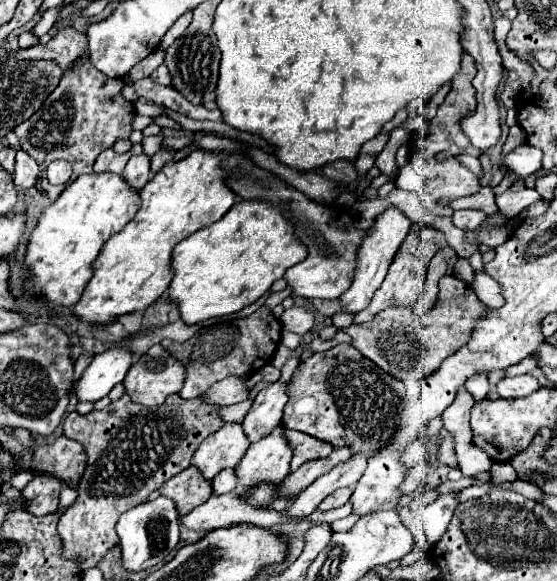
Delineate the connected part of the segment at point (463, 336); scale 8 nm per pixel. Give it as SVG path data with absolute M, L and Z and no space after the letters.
M443 276L439 280L439 296L433 308L425 316L415 314L415 306L389 306L381 310L371 322L351 324L343 328L351 336L351 344L371 362L375 362L381 370L389 372L393 378L421 380L433 374L447 356L457 352L469 340L469 330L473 330L473 322L485 310L485 304L477 298L463 298L463 290L459 290L461 282L455 276Z

